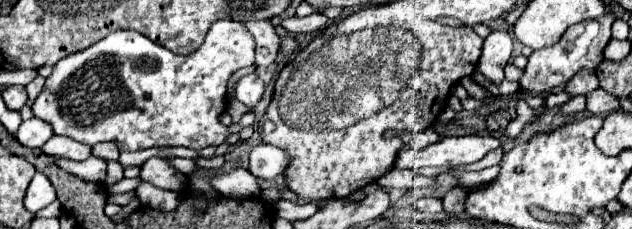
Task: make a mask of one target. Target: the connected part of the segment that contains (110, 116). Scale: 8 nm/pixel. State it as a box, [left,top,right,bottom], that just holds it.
[33,20,255,150]

